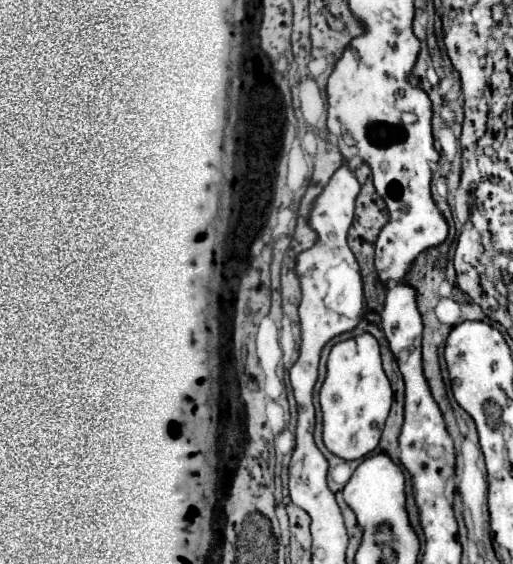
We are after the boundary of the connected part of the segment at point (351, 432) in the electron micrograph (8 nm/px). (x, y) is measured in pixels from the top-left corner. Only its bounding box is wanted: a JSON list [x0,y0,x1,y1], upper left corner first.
[319,332,393,460]

